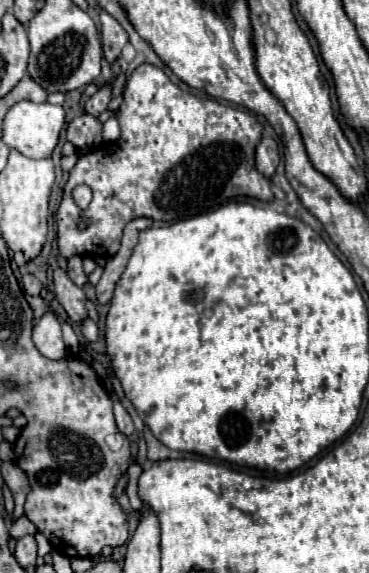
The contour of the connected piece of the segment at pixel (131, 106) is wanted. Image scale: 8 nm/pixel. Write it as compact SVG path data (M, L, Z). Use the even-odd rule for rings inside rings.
M138 65L124 91L124 101L116 115L120 123L120 139L114 143L100 145L78 159L72 167L68 183L64 187L64 197L56 211L58 225L58 251L62 257L72 255L90 255L90 257L112 257L120 249L120 237L126 223L136 217L150 217L154 221L178 221L192 215L200 215L212 209L218 209L222 203L234 197L254 197L260 201L272 201L270 181L258 173L254 165L254 151L260 143L262 125L254 115L220 105L210 97L196 97L188 91L182 91L174 85L168 75L150 65ZM76 185L88 185L94 193L90 205L86 209L76 207L72 199L72 189ZM76 217L84 217L88 221L86 229L76 227Z

